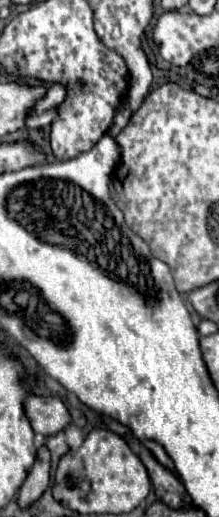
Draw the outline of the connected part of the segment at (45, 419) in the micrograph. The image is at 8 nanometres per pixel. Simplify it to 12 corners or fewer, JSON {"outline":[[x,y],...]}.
{"outline":[[30,395],[24,409],[44,437],[72,423],[60,397]]}

